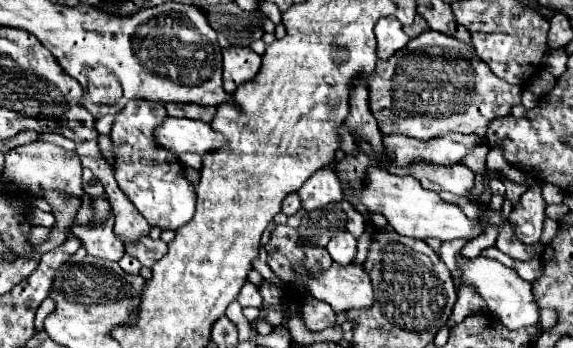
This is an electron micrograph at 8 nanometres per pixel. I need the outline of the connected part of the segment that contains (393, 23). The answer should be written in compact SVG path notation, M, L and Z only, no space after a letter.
M384 17L374 27L378 39L378 57L390 59L398 49L404 49L410 37L402 31L402 23L396 17Z

